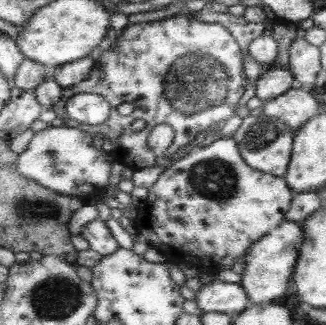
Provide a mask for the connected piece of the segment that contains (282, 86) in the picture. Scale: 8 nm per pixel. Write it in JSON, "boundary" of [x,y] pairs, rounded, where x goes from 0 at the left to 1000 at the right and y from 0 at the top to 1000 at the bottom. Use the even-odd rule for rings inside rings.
{"boundary":[[[837,191],[822,200],[813,222],[785,240],[779,292],[801,314],[831,308],[887,277],[899,246],[893,218]]]}

